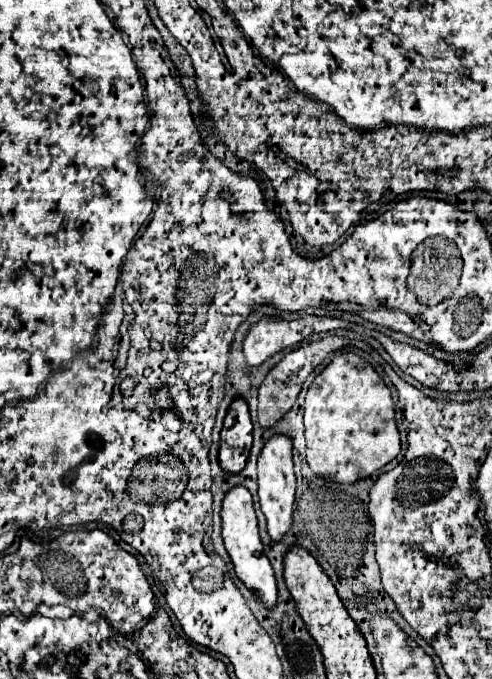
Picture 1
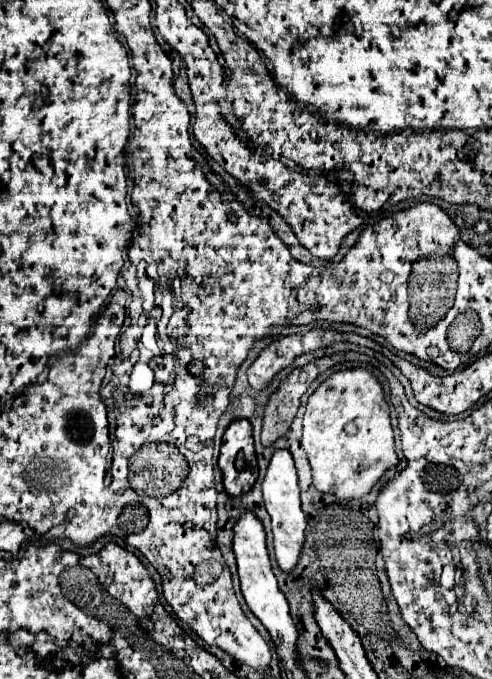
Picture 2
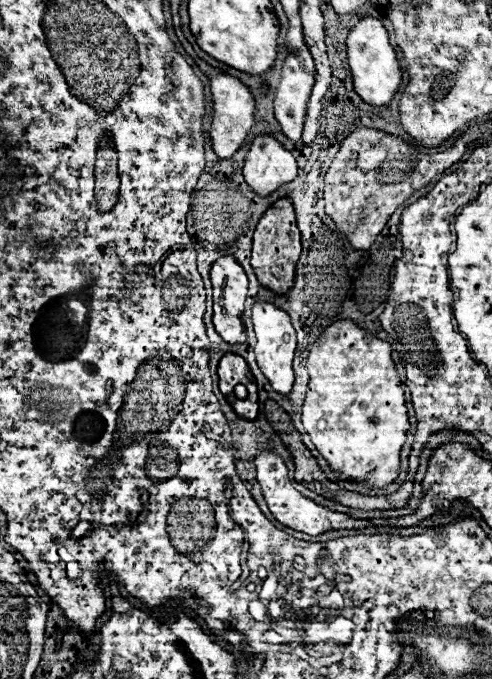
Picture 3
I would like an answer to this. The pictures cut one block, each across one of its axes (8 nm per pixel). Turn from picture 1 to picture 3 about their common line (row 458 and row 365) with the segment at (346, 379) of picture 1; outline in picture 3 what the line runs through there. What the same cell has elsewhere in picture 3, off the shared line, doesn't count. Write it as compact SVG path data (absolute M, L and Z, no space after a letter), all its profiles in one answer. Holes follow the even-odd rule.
M350 320L328 326L314 342L308 356L308 394L302 406L302 424L312 438L316 450L326 458L334 472L342 472L346 480L364 482L370 488L390 486L400 472L400 450L410 428L404 392L398 388L398 372L390 356L390 344L374 338Z

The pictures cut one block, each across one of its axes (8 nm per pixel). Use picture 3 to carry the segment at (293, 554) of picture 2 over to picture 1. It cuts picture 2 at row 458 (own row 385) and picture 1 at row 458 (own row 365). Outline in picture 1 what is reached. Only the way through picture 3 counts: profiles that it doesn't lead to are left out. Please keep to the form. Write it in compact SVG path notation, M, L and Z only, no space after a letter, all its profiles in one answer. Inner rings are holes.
M274 434L266 440L260 458L258 458L258 496L260 508L268 522L268 534L276 542L280 540L290 524L292 524L292 506L294 506L294 492L296 492L296 478L294 478L294 464L292 464L292 440L286 434Z

